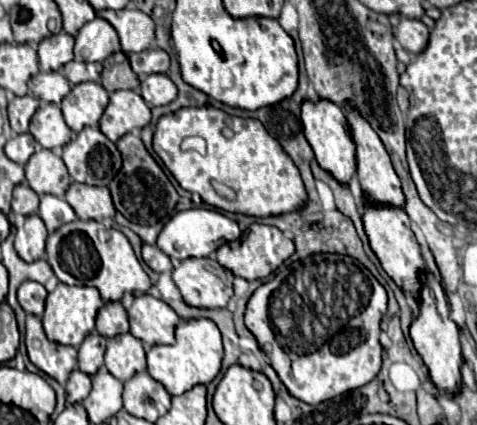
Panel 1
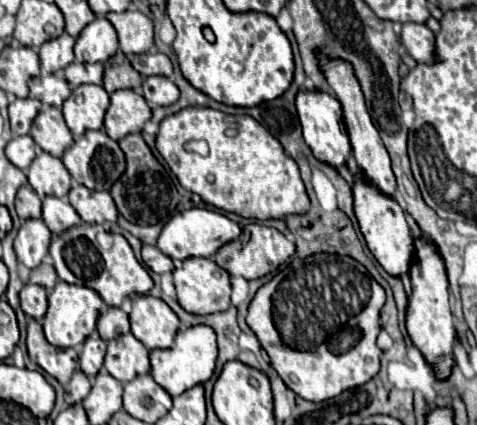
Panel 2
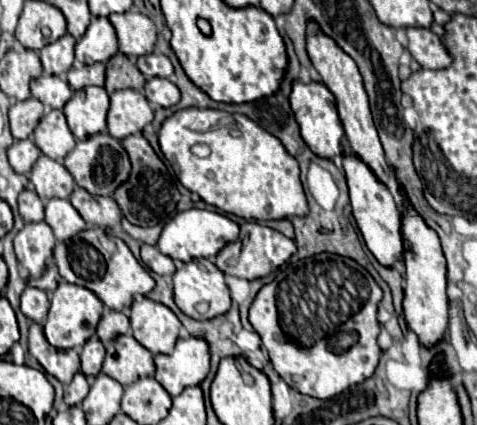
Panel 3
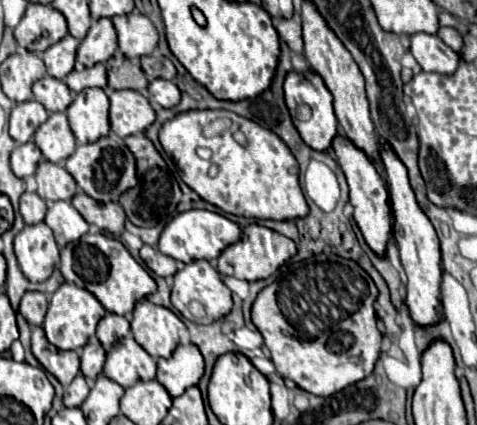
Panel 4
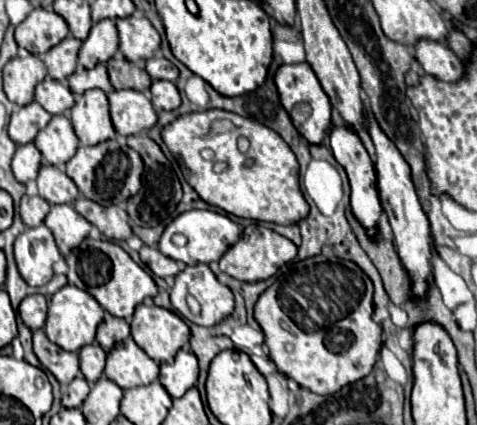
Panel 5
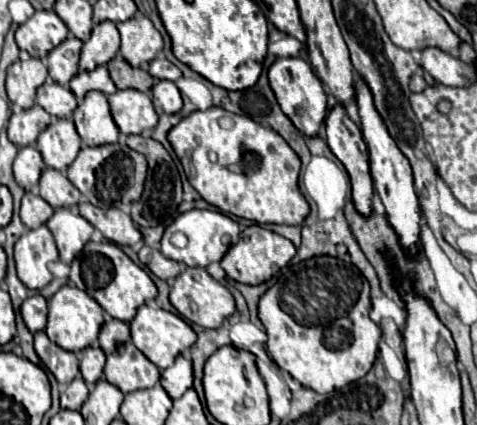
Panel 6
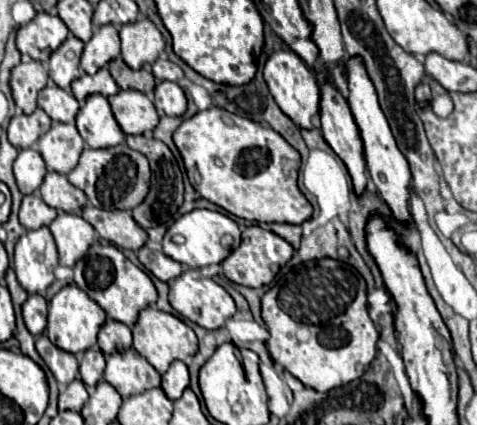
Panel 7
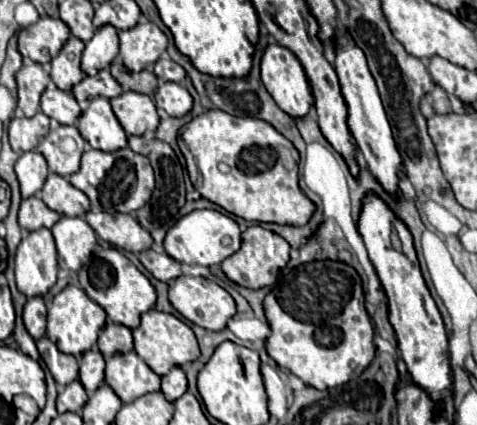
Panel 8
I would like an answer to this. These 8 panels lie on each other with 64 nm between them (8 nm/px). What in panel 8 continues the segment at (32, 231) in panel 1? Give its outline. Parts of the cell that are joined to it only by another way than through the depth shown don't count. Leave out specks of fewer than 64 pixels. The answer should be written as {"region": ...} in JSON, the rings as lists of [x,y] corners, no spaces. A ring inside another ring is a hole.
{"region":[[[40,228],[30,232],[16,250],[16,284],[28,298],[44,296],[56,282],[58,258],[52,232]]]}

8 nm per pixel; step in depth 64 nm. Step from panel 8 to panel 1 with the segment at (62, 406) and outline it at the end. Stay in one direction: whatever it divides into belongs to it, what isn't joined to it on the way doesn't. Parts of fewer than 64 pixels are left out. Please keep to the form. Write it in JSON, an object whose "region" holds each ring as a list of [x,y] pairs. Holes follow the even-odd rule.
{"region":[[[74,368],[70,374],[70,380],[66,384],[66,402],[82,402],[90,394],[90,376],[84,374],[82,370]]]}

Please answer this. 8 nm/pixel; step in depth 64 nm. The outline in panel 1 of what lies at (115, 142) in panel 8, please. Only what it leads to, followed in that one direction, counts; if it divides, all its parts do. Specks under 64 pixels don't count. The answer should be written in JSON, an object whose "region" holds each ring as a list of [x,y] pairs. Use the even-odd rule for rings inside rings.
{"region":[[[98,82],[76,84],[60,102],[66,124],[80,132],[84,126],[98,126],[98,120],[108,104],[108,92]]]}

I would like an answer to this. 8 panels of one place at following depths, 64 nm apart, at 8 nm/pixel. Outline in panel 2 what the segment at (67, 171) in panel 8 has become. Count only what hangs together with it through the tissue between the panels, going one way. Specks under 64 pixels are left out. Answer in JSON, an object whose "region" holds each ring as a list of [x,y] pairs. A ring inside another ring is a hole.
{"region":[[[44,106],[32,122],[30,136],[48,154],[60,156],[68,144],[72,144],[72,132],[68,130],[62,110],[56,106]]]}

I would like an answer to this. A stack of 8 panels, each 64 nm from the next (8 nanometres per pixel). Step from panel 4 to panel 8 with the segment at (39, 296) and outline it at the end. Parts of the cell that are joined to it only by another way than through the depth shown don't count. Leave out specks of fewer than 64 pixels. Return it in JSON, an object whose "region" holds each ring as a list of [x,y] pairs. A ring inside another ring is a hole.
{"region":[[[42,296],[28,298],[28,302],[24,306],[24,324],[34,340],[38,340],[46,334],[46,304],[44,304]]]}

